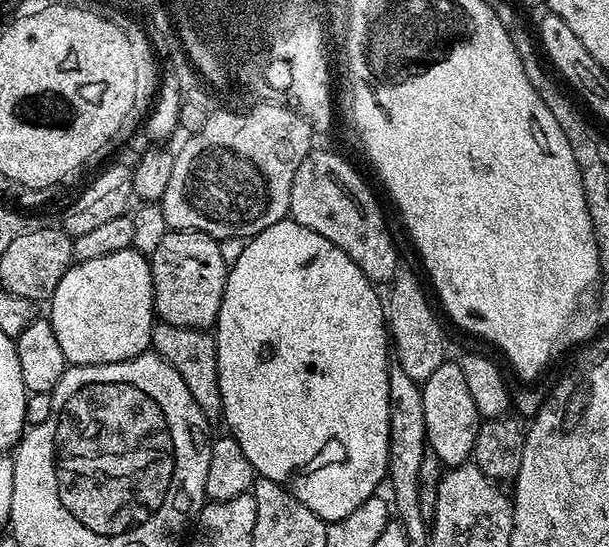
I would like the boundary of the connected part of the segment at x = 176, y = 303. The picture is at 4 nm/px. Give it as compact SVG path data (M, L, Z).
M171 230L156 252L149 255L154 312L161 321L205 330L218 321L226 287L228 263L220 256L219 239L195 230Z

